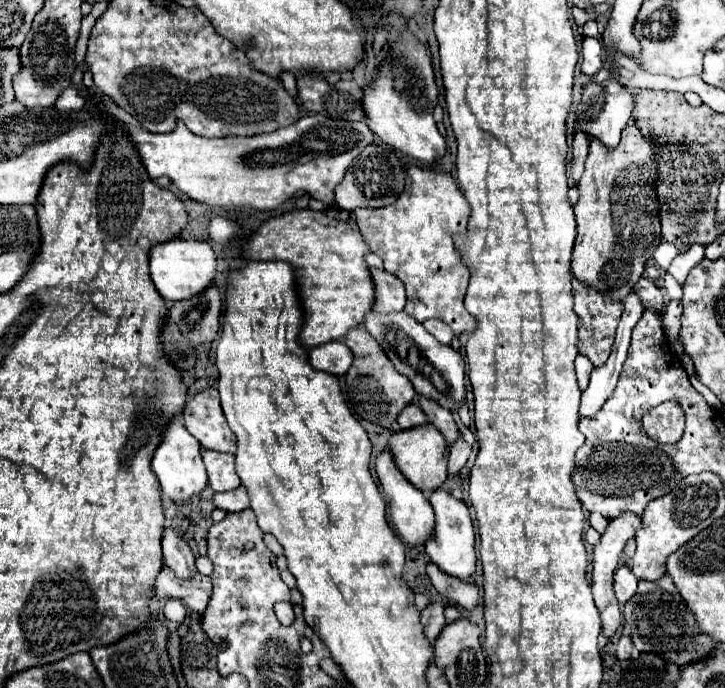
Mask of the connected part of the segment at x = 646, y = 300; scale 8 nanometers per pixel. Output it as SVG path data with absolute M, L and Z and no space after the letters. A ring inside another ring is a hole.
M640 279L636 285L634 285L634 289L632 289L634 293L638 293L638 297L642 299L642 305L646 307L646 309L656 309L656 311L660 311L660 307L662 307L662 291L650 281L650 279Z

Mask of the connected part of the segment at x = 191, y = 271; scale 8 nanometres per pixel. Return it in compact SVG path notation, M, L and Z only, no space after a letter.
M172 239L168 243L158 243L150 249L150 277L154 287L164 299L182 301L204 291L216 275L216 255L206 241L184 241Z

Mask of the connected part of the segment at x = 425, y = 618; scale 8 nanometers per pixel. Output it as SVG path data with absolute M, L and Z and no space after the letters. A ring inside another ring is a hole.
M444 601L428 603L428 607L422 611L422 625L424 625L424 633L426 633L430 643L436 641L436 637L442 631L444 623L446 623L446 619L444 619Z

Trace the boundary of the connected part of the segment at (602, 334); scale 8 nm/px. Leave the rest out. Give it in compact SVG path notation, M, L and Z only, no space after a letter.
M572 279L572 289L574 289L574 311L580 317L578 343L576 343L576 347L596 367L600 367L600 365L606 363L606 359L610 355L610 347L614 343L614 331L618 327L618 321L620 321L620 315L622 315L622 307L624 305L622 305L622 301L612 301L612 299L608 299L608 295L586 287L578 279Z

